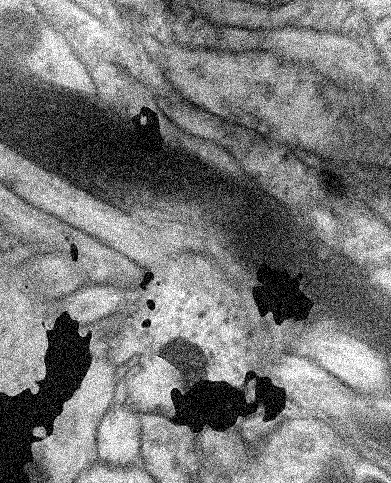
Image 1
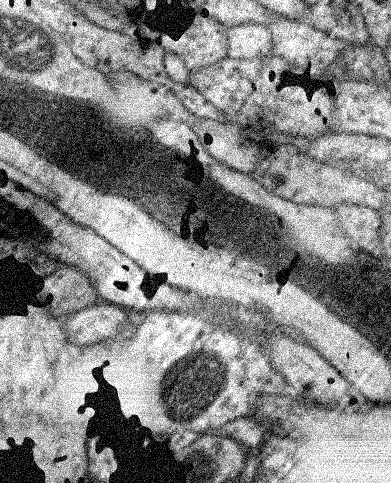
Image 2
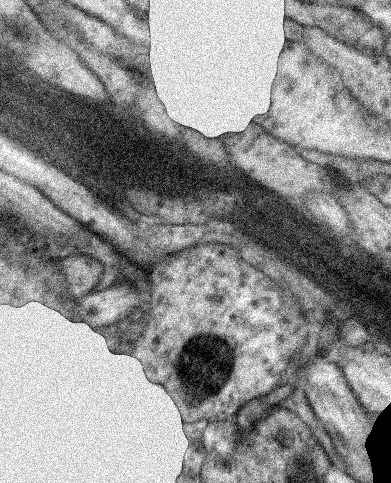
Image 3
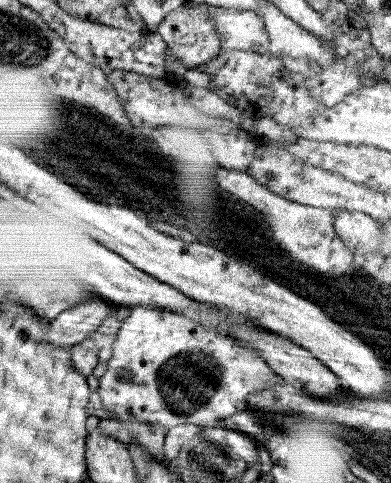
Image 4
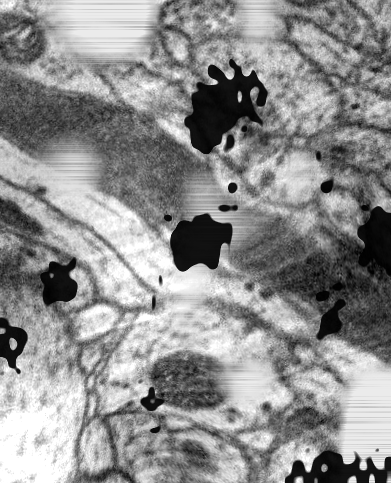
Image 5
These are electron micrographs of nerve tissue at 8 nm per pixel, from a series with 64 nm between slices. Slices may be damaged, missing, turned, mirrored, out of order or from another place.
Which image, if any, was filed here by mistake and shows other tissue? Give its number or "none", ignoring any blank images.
none

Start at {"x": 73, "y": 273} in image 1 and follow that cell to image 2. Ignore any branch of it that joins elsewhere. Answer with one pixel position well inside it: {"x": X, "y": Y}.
{"x": 66, "y": 290}

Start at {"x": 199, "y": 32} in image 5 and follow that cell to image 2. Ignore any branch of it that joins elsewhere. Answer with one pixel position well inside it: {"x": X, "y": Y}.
{"x": 200, "y": 40}

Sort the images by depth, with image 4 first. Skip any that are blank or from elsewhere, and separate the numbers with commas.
4, 2, 5, 1, 3

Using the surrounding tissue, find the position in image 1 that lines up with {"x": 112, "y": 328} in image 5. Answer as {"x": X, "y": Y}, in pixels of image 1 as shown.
{"x": 109, "y": 311}

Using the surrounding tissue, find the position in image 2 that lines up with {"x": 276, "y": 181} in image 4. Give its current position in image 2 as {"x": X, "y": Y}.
{"x": 284, "y": 186}

